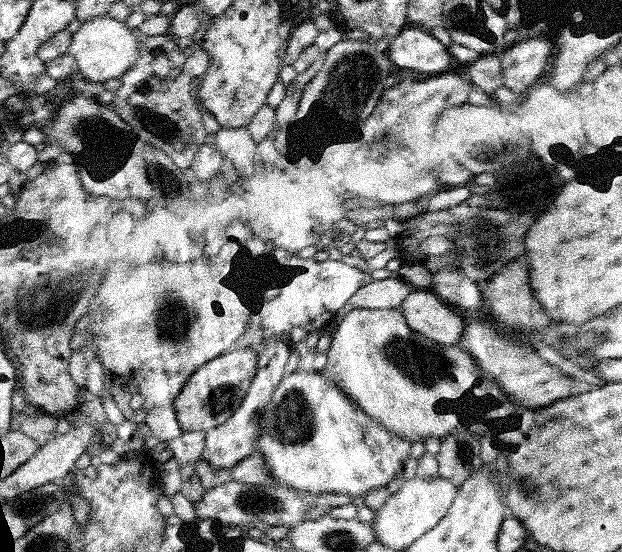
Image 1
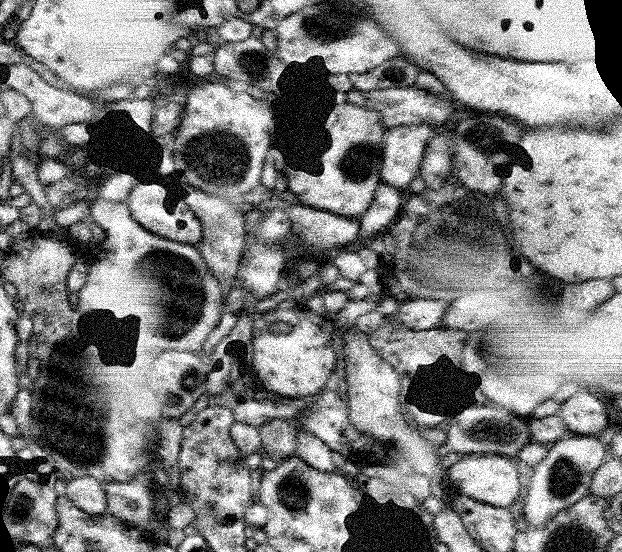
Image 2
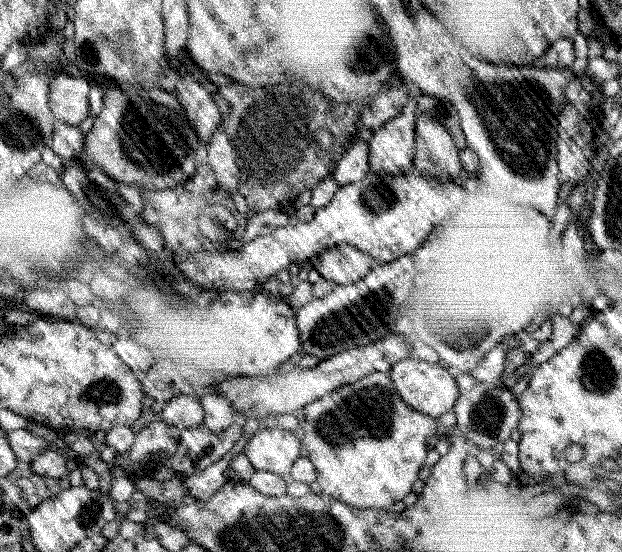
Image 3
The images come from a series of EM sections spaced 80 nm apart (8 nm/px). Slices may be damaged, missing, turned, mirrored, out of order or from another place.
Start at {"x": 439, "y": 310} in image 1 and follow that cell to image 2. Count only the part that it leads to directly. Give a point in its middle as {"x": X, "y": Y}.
{"x": 404, "y": 148}

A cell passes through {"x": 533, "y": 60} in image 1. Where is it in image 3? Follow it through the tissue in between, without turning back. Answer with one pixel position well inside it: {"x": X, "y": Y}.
{"x": 67, "y": 95}

